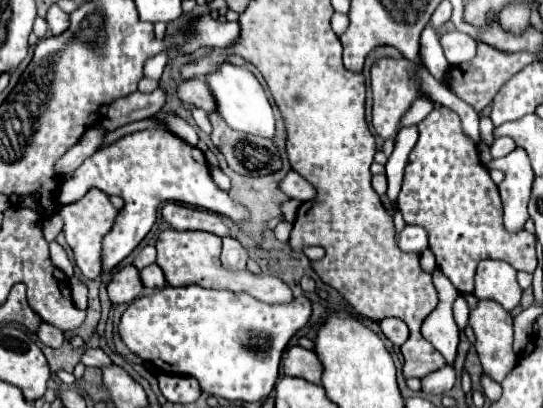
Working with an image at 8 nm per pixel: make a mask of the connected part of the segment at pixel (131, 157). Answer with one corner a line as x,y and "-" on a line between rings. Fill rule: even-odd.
145,129
93,153
77,171
61,177
61,183
57,187
57,203
69,205
71,199
75,199
75,193
79,193
77,199
81,199
91,187
125,199
125,207
119,211
115,227
109,231
109,237
105,237
103,243
103,271
111,271
143,241
157,219
159,205
167,201
215,211
231,217
235,223
247,219
245,207
235,203
229,193
221,191
211,181
205,155
197,147
191,147
165,129
-
75,183
81,191
75,191

